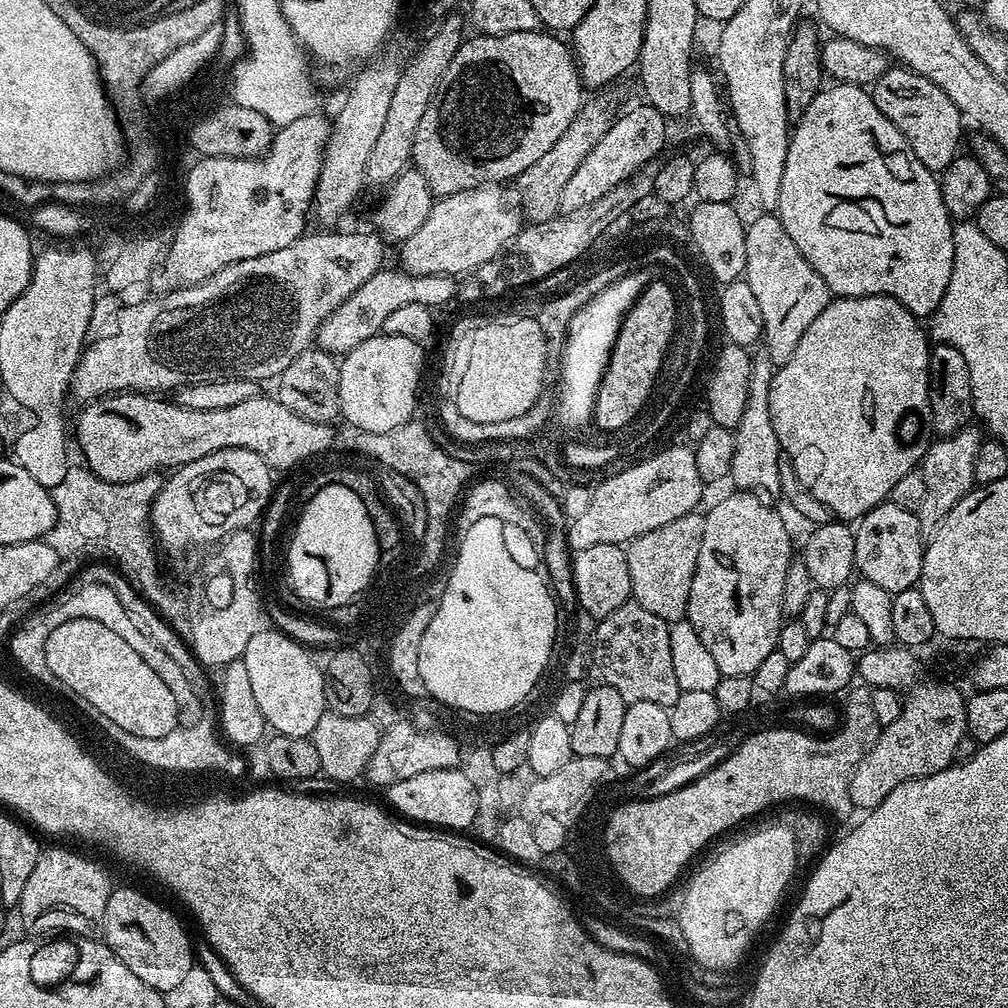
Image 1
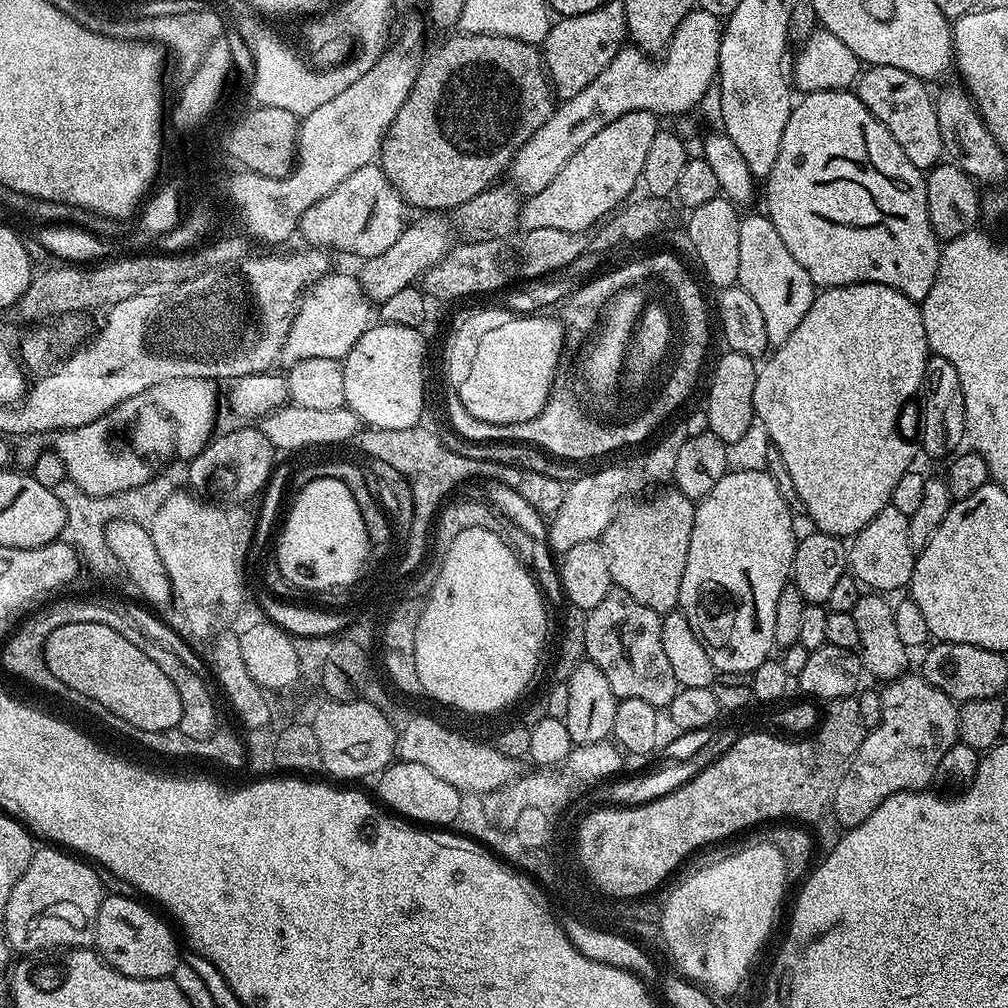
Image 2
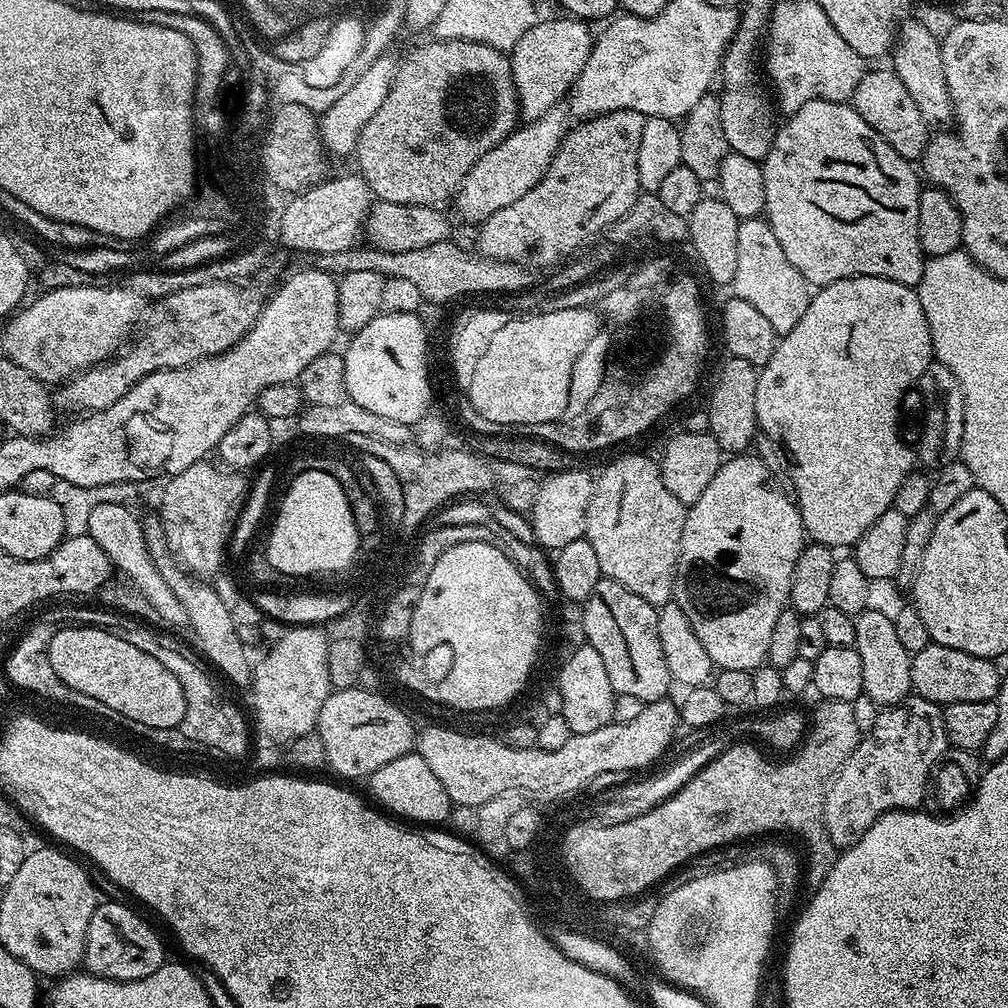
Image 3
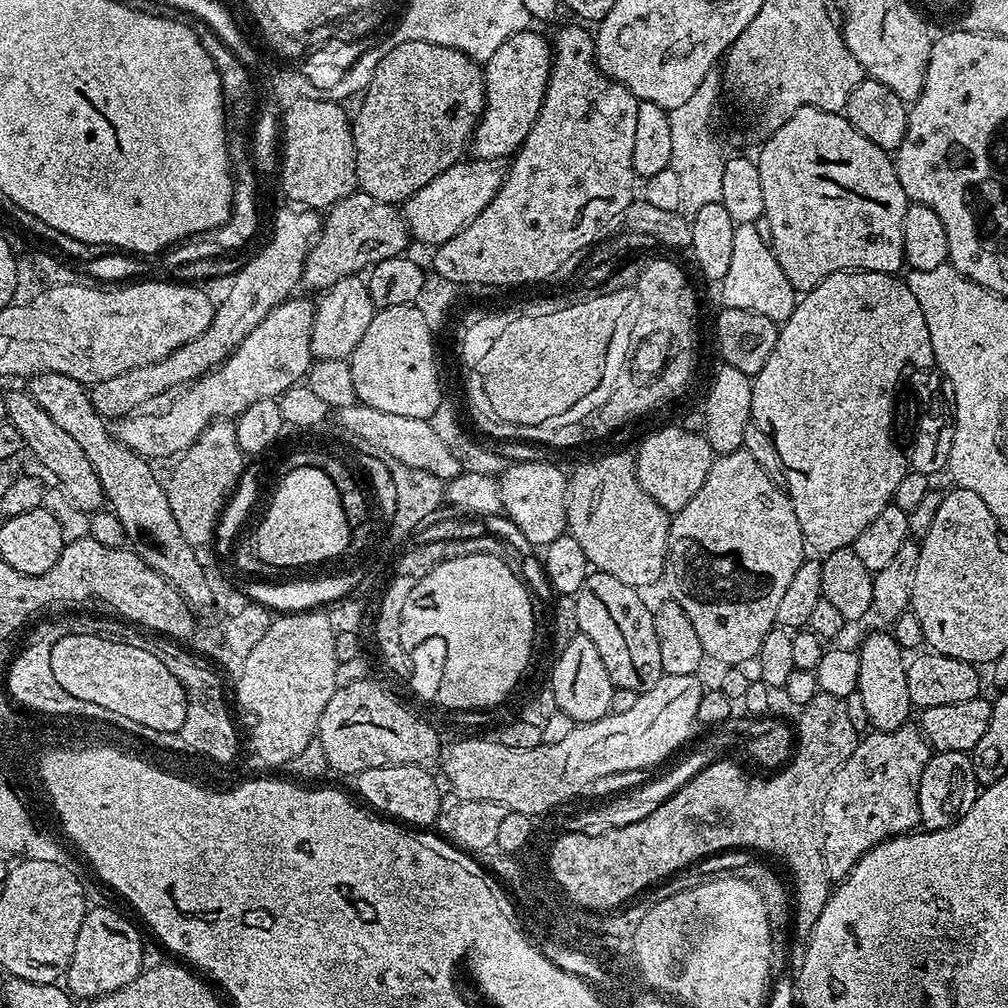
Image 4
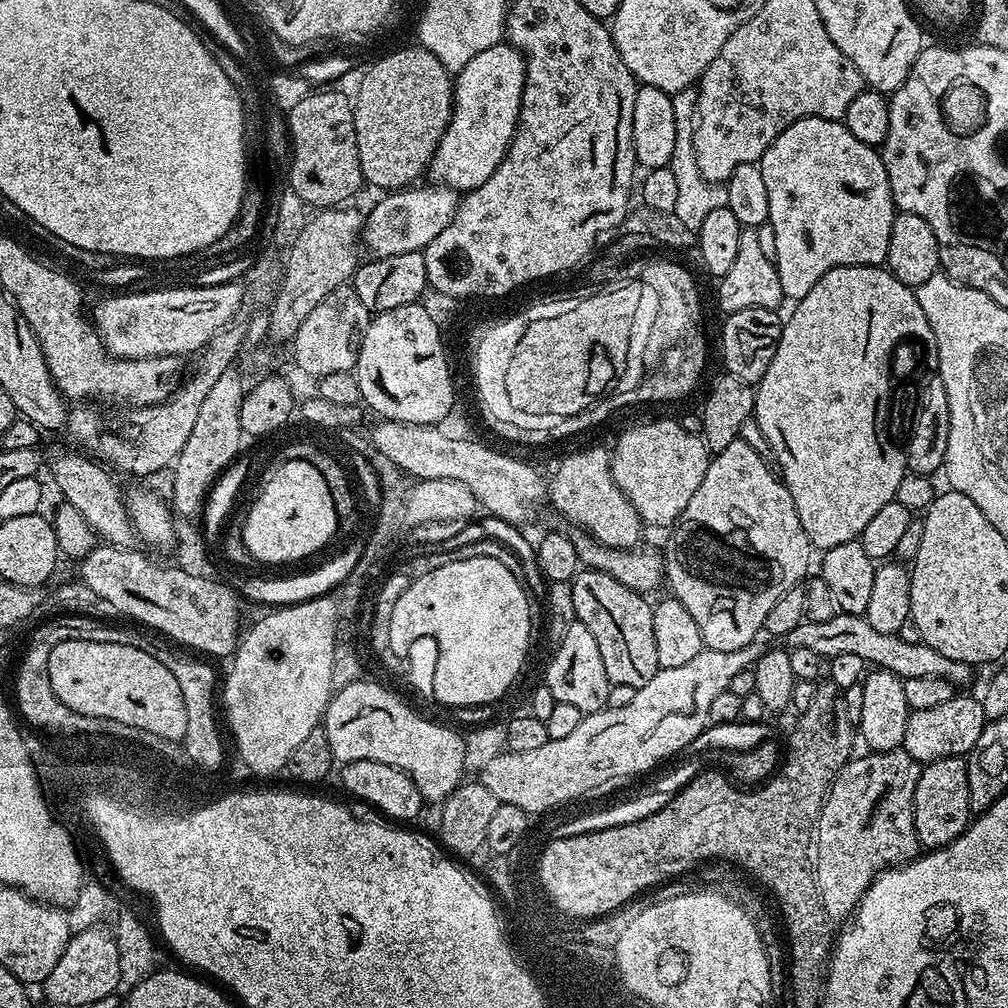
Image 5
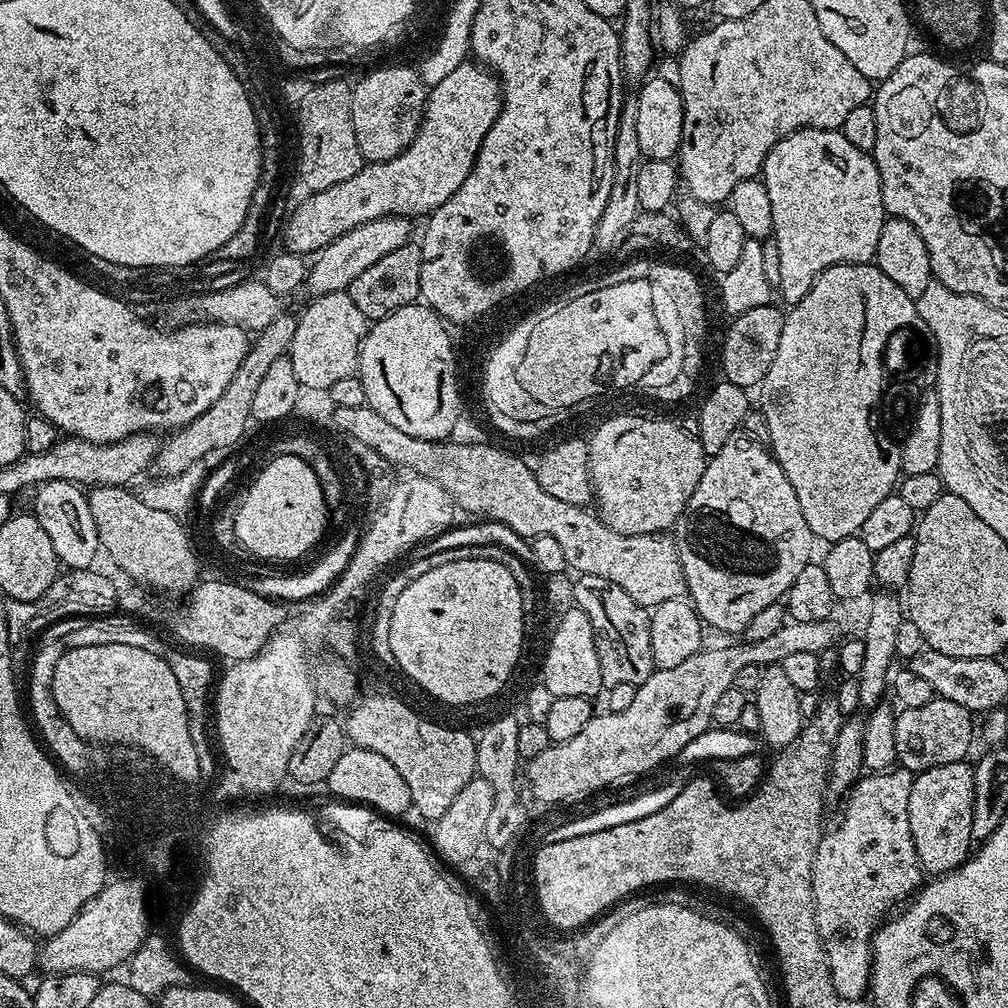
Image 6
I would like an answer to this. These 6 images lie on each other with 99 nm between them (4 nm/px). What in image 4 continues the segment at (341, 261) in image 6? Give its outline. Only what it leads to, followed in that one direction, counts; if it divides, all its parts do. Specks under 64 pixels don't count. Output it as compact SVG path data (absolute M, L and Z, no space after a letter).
M465 159L459 164L450 166L450 170L442 170L438 178L430 178L422 190L415 192L402 205L402 215L408 224L408 230L413 241L421 240L424 244L439 246L444 244L454 234L461 232L466 225L474 222L500 189L502 172L490 160Z

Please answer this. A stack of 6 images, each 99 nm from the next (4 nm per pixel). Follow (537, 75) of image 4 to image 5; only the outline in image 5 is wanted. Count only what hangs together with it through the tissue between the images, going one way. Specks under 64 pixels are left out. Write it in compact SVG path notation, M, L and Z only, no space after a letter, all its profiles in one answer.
M507 42L490 46L455 73L452 117L430 165L430 176L437 185L467 194L498 170L520 122L525 74L524 55Z

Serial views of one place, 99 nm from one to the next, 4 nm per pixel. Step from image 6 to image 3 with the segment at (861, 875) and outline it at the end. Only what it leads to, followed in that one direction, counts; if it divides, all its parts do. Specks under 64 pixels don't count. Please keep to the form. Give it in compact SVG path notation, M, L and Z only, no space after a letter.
M909 694L900 703L877 711L874 726L861 735L854 754L831 777L824 793L824 821L833 847L843 850L858 842L882 814L919 809L930 770L949 748L941 705Z

